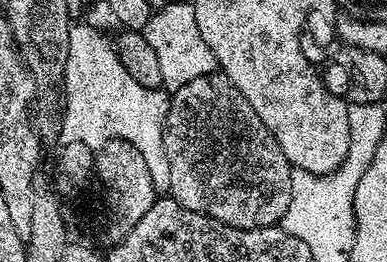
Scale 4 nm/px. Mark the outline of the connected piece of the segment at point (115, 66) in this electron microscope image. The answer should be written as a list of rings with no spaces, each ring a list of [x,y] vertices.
[[[86,24],[72,25],[69,32],[65,72],[61,83],[61,121],[57,126],[57,138],[60,138],[59,142],[63,144],[69,141],[80,141],[94,152],[102,150],[107,142],[120,138],[122,142],[128,142],[137,148],[137,152],[141,152],[145,164],[149,164],[149,176],[153,176],[156,191],[170,191],[169,164],[165,160],[163,151],[163,125],[169,101],[168,91],[165,91],[166,89],[163,88],[154,90],[137,84],[137,80],[133,80],[133,76],[125,72],[125,64],[121,64],[117,56],[114,41],[104,31]]]

